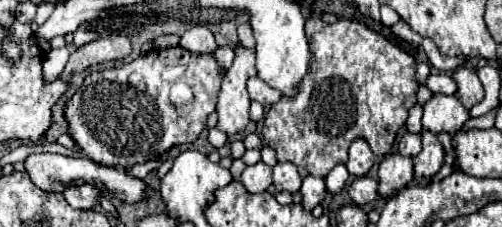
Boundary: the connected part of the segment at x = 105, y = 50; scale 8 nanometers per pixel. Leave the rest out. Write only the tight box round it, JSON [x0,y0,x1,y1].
[64,35,130,75]

